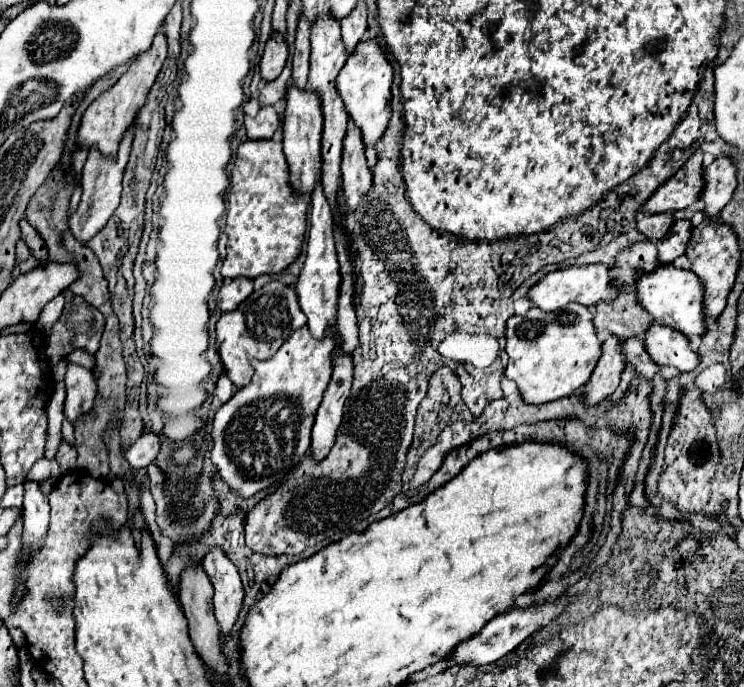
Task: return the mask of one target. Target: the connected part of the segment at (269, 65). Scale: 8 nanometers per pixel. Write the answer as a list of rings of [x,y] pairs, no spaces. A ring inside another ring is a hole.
[[[271,33],[269,41],[265,43],[265,51],[261,57],[261,77],[263,81],[273,81],[275,77],[279,77],[279,73],[285,67],[285,61],[289,57],[289,49],[287,49],[287,39],[281,33]]]

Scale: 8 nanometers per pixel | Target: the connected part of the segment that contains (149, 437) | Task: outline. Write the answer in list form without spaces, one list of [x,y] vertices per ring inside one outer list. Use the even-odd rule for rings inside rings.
[[[147,431],[141,435],[141,439],[137,439],[129,451],[125,453],[125,459],[129,461],[131,467],[143,467],[147,469],[149,463],[153,463],[157,459],[161,451],[161,435]]]

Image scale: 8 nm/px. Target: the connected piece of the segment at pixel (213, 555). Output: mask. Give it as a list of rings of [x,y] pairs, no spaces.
[[[213,547],[203,559],[203,569],[215,587],[213,607],[221,633],[229,633],[243,603],[243,587],[237,567],[221,547]]]

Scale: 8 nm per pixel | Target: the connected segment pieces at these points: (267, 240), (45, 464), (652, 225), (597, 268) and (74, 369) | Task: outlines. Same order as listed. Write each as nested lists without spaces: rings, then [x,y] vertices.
[[[261,107],[255,117],[245,115],[245,129],[249,139],[261,139],[261,141],[245,141],[237,149],[237,157],[231,171],[231,185],[227,193],[227,221],[225,221],[225,233],[229,237],[227,241],[227,257],[223,259],[221,275],[225,279],[235,277],[259,277],[263,273],[277,275],[281,273],[289,263],[293,263],[301,251],[303,235],[307,229],[307,205],[297,193],[293,193],[293,187],[289,183],[289,167],[285,161],[285,155],[281,151],[281,141],[273,141],[273,133],[279,127],[279,113],[275,107]]]
[[[39,459],[27,473],[27,479],[33,481],[47,481],[51,477],[59,477],[59,463],[55,459]]]
[[[637,213],[637,231],[641,235],[645,235],[649,241],[659,241],[665,237],[665,233],[669,231],[673,217],[671,213],[661,213],[661,215],[645,215],[645,213]]]
[[[591,263],[591,265],[571,265],[571,267],[563,267],[563,269],[555,269],[549,271],[547,275],[543,275],[529,291],[527,291],[527,299],[545,311],[557,311],[561,307],[565,307],[569,301],[577,301],[581,305],[595,305],[597,301],[611,301],[617,297],[617,289],[611,287],[611,275],[607,265],[603,263]]]
[[[67,363],[67,399],[65,399],[65,415],[75,423],[81,413],[87,413],[93,407],[93,399],[97,395],[97,383],[93,373],[81,365]]]

